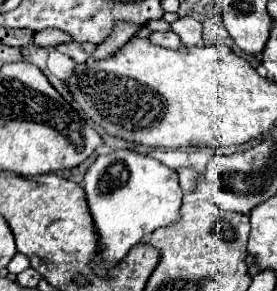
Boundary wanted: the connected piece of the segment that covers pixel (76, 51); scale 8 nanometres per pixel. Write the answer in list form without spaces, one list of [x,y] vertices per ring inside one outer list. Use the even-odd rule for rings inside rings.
[[[68,42],[68,44],[56,46],[58,52],[68,54],[74,62],[88,62],[88,58],[92,56],[94,48],[96,48],[94,44],[80,44],[80,42]]]

